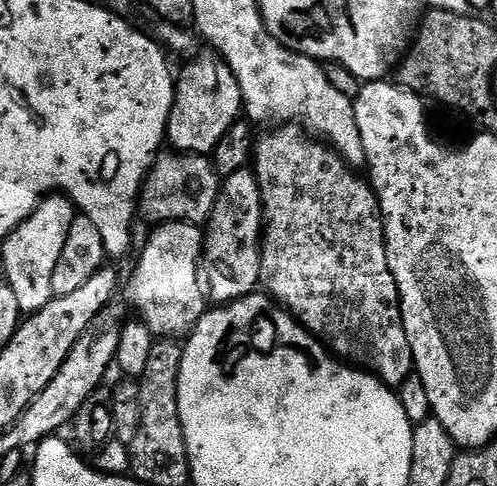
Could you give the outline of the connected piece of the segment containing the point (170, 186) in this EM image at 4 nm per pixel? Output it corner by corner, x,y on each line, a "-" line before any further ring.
162,153
153,162
149,175
141,187
139,211
150,219
150,224
195,223
208,224
221,192
222,176
218,175
212,158
203,155

